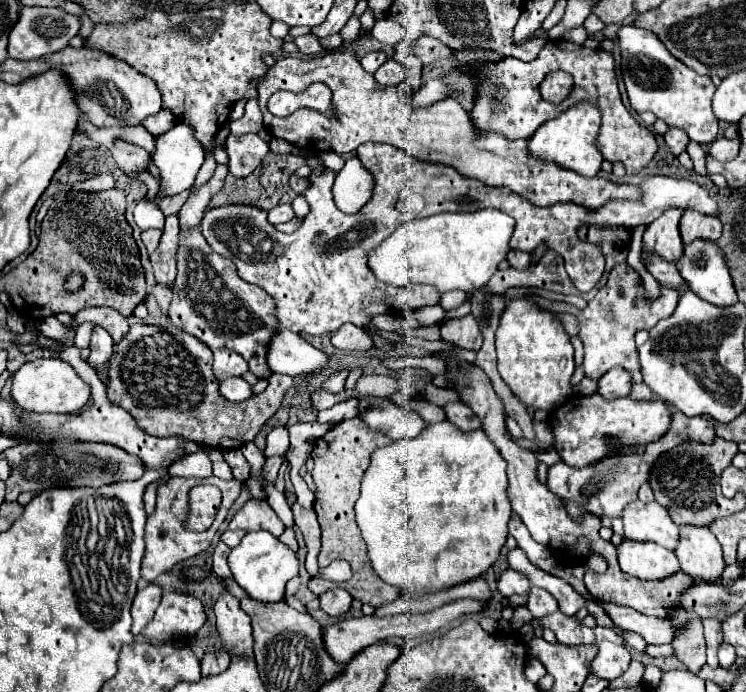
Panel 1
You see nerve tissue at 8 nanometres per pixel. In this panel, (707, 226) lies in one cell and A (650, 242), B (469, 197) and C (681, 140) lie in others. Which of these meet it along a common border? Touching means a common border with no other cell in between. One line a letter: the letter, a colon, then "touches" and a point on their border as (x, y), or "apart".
A: touches (678, 229)
B: touches (700, 214)
C: apart

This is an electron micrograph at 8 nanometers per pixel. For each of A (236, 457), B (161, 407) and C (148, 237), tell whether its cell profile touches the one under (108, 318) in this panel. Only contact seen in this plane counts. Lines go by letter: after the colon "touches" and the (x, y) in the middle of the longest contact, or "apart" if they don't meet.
A: apart
B: touches (123, 337)
C: apart

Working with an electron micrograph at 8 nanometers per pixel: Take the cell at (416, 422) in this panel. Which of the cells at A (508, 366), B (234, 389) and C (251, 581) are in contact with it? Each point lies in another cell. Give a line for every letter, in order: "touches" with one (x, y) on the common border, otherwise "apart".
A: apart
B: apart
C: apart

